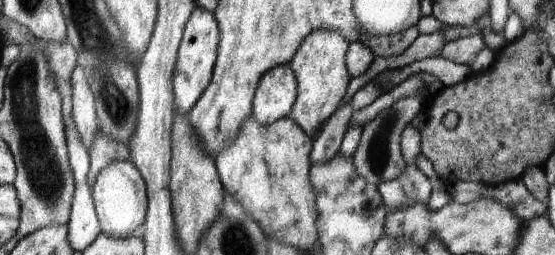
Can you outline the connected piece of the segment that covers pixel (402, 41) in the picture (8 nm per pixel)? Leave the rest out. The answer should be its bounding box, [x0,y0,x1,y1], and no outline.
[357,26,419,58]

